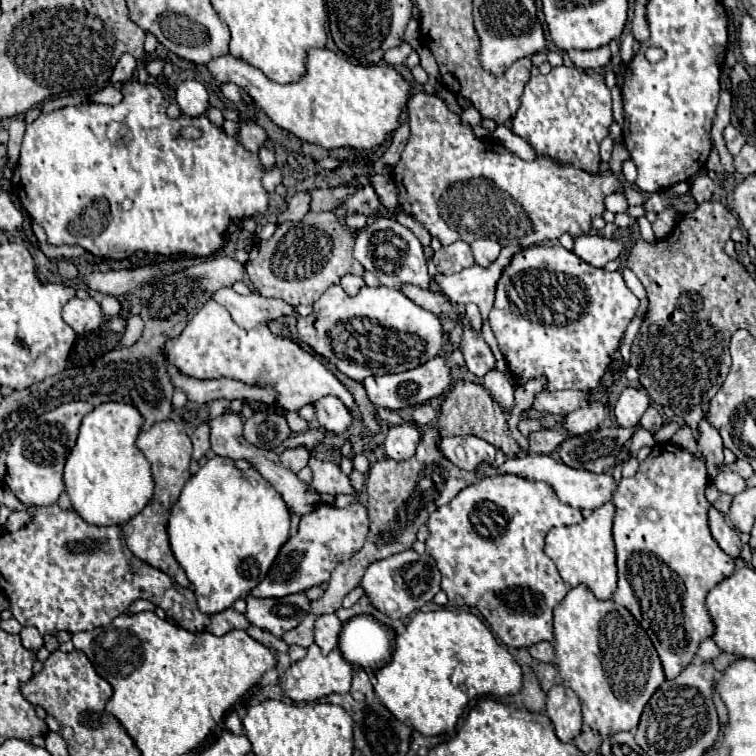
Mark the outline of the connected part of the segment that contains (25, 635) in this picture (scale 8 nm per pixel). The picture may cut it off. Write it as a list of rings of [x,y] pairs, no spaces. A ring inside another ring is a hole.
[[[28,626],[28,628],[22,628],[22,632],[20,632],[20,638],[22,638],[22,646],[26,648],[26,650],[32,650],[32,652],[38,652],[40,648],[42,648],[42,634],[36,630],[36,628],[32,628],[32,626]]]

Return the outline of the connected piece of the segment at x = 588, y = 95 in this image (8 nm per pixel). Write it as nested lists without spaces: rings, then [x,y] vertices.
[[[560,66],[546,76],[540,74],[528,80],[522,104],[512,120],[512,132],[524,138],[538,156],[548,156],[562,166],[576,166],[588,174],[600,174],[598,146],[608,136],[610,124],[612,102],[604,76]]]

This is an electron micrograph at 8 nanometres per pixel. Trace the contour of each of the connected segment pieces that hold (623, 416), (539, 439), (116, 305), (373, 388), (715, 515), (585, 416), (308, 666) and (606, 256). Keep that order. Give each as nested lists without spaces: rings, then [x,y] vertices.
[[[624,388],[616,406],[614,406],[614,416],[616,422],[622,428],[632,428],[640,422],[642,414],[646,412],[650,404],[650,398],[644,390],[636,390],[636,388]]]
[[[552,428],[552,430],[542,430],[542,432],[534,432],[528,436],[530,440],[530,450],[538,452],[538,454],[550,454],[554,452],[562,440],[566,438],[566,432],[560,428]]]
[[[104,296],[100,302],[100,308],[102,308],[102,318],[106,322],[110,322],[114,316],[120,314],[120,302],[114,296]]]
[[[436,356],[436,358],[428,360],[424,366],[418,366],[414,370],[406,370],[400,374],[386,374],[386,376],[368,376],[368,378],[364,378],[362,384],[374,406],[382,406],[388,410],[400,410],[406,406],[422,404],[426,400],[432,400],[434,396],[444,394],[452,384],[452,376],[450,376],[450,368],[448,368],[446,360],[442,356]]]
[[[712,506],[710,512],[708,512],[708,526],[710,526],[710,532],[714,536],[714,540],[718,542],[718,546],[732,558],[738,558],[740,554],[740,548],[742,548],[742,542],[738,538],[738,532],[734,528],[730,528],[724,520],[724,516]]]
[[[588,402],[588,406],[582,406],[580,410],[574,410],[564,418],[564,430],[568,434],[584,434],[596,428],[606,418],[606,406],[602,402]]]
[[[312,644],[308,648],[306,658],[294,662],[284,672],[280,686],[282,686],[284,694],[294,702],[314,702],[314,700],[320,700],[330,694],[346,694],[350,690],[350,682],[352,682],[352,666],[348,660],[344,660],[344,656],[340,654],[338,648],[334,648],[328,656],[324,656],[320,652],[320,648],[316,644]]]
[[[586,234],[574,240],[574,254],[588,262],[590,266],[602,268],[606,262],[618,258],[620,252],[630,244],[630,240],[632,240],[630,234],[622,234],[620,238],[614,240],[608,240],[600,234]]]

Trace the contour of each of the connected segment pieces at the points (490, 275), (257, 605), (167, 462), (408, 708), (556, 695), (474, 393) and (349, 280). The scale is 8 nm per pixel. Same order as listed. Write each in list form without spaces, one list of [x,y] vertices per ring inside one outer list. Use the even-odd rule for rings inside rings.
[[[510,246],[510,248],[502,248],[502,252],[500,252],[500,256],[488,266],[488,268],[482,268],[482,266],[470,266],[470,268],[464,268],[462,272],[458,272],[458,274],[450,274],[450,276],[444,276],[444,274],[436,274],[436,278],[434,278],[434,284],[436,284],[436,288],[442,292],[442,294],[446,294],[452,302],[456,302],[456,304],[460,304],[460,306],[464,306],[464,304],[468,304],[468,302],[474,302],[474,304],[478,304],[478,308],[480,308],[480,312],[482,312],[482,328],[481,334],[482,337],[486,340],[488,345],[490,346],[495,358],[496,358],[496,370],[499,372],[504,372],[506,370],[506,361],[498,348],[498,344],[494,334],[491,330],[491,327],[488,322],[488,312],[490,312],[490,308],[492,308],[492,304],[494,304],[494,290],[496,290],[496,282],[498,282],[498,278],[500,278],[500,274],[502,274],[502,270],[506,268],[506,264],[510,262],[510,258],[516,254],[520,250],[520,246]]]
[[[304,592],[300,594],[290,594],[284,598],[246,598],[248,610],[246,616],[248,620],[262,628],[268,630],[274,636],[282,636],[284,632],[296,628],[310,612],[312,600]]]
[[[164,420],[158,422],[156,426],[152,426],[148,432],[140,432],[138,440],[136,440],[138,448],[144,452],[144,456],[148,458],[148,462],[152,464],[152,480],[154,480],[154,496],[152,500],[146,504],[146,508],[136,514],[132,520],[128,520],[122,530],[124,530],[124,538],[128,548],[142,558],[144,562],[148,562],[150,566],[166,572],[168,576],[172,576],[180,586],[188,588],[190,580],[186,578],[182,566],[176,562],[170,544],[168,544],[168,532],[166,532],[166,524],[168,524],[168,516],[170,516],[170,508],[176,502],[176,498],[180,496],[182,486],[186,484],[186,480],[190,478],[190,458],[192,458],[192,442],[186,434],[186,426],[184,422],[174,422],[174,420]]]
[[[436,610],[418,612],[406,630],[396,636],[396,648],[392,660],[376,674],[378,700],[406,726],[418,730],[424,736],[448,734],[456,728],[466,704],[480,696],[510,696],[522,688],[522,668],[506,650],[498,644],[484,622],[466,610]]]
[[[564,684],[552,686],[546,698],[546,716],[552,720],[556,736],[562,742],[570,742],[580,734],[582,714],[578,696]]]
[[[456,380],[450,388],[450,392],[444,396],[442,406],[440,406],[440,416],[438,416],[438,430],[440,436],[464,436],[464,434],[474,434],[480,436],[482,440],[494,444],[500,448],[506,456],[514,458],[520,454],[520,446],[512,438],[510,426],[508,426],[510,412],[506,412],[492,396],[490,392],[476,384],[476,382],[466,382],[466,380]]]
[[[346,274],[342,280],[340,280],[340,286],[350,294],[354,296],[362,286],[364,286],[364,280],[360,276],[354,276],[354,274]]]

